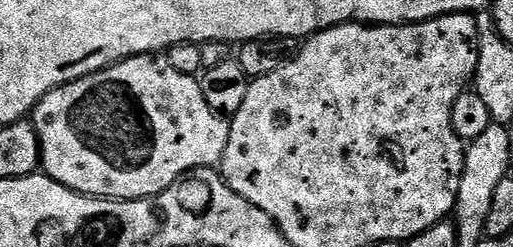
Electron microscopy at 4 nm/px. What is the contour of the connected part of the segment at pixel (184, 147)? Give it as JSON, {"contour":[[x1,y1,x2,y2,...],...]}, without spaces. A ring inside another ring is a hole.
{"contour":[[149,53,126,57,123,61,110,65,107,69,97,71,93,75,85,75,73,83,65,83,61,87,49,91,49,95,45,95,45,99,41,99,41,103,37,103,33,114,33,124,39,136,41,169,46,176,73,191,83,193,86,197,105,197,113,201,136,201,146,197,155,197,161,191,168,189,174,181,186,177,194,170,218,166,225,155,225,147,229,143,229,131,231,130,228,118,218,116,211,110,209,103,205,103,205,95,201,95,201,87,196,78,181,75,181,71,177,71,177,67,173,67,173,63,169,63,166,56]]}

